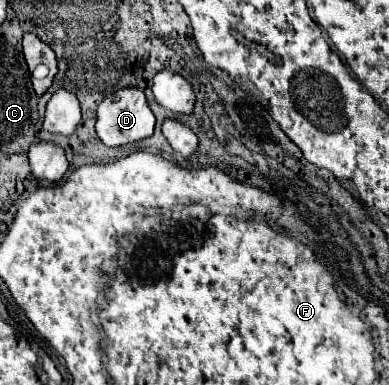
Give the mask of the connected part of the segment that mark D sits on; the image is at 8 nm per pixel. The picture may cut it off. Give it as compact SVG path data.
M126 87L126 89L118 89L116 93L112 93L110 97L106 97L100 105L98 105L98 121L96 121L96 133L100 137L100 141L108 147L122 147L128 143L136 143L142 141L146 137L150 137L154 133L154 113L150 111L146 97L140 89L136 87Z

